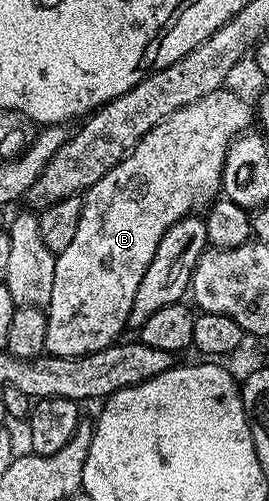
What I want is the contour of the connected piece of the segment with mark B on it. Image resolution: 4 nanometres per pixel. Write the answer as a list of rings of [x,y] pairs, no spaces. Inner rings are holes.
[[[227,90],[208,94],[188,106],[176,110],[176,114],[164,118],[164,122],[160,122],[152,130],[148,130],[148,134],[144,134],[142,141],[119,164],[112,166],[112,170],[108,170],[108,174],[104,174],[104,178],[100,178],[100,182],[96,182],[96,186],[92,186],[84,193],[80,226],[76,229],[76,238],[72,238],[68,250],[59,252],[56,256],[56,279],[52,282],[52,302],[50,307],[45,309],[46,321],[48,322],[45,351],[49,355],[87,356],[96,350],[104,350],[109,344],[115,343],[121,337],[118,335],[122,331],[127,331],[130,323],[130,311],[136,298],[136,290],[140,290],[140,278],[144,278],[144,270],[148,270],[148,262],[152,262],[152,254],[156,254],[156,246],[160,246],[160,238],[164,238],[166,231],[176,222],[183,220],[185,216],[191,215],[195,210],[205,209],[219,199],[222,192],[222,171],[226,161],[226,152],[230,149],[230,144],[234,139],[243,135],[251,127],[250,120],[252,124],[252,108],[245,99]]]

